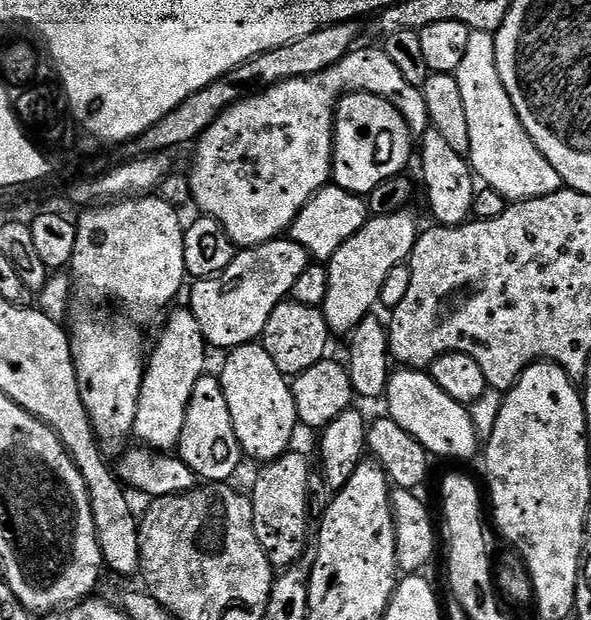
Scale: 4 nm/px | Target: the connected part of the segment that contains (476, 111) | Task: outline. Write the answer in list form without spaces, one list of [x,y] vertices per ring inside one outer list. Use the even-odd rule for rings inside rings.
[[[470,32],[467,42],[467,54],[463,54],[463,62],[459,62],[456,73],[459,82],[459,94],[463,94],[463,107],[467,109],[467,130],[471,133],[471,150],[468,161],[475,173],[476,179],[482,185],[494,188],[501,196],[506,196],[506,201],[516,202],[543,198],[547,194],[561,191],[561,175],[547,162],[545,155],[535,146],[531,134],[519,122],[519,114],[515,114],[515,106],[499,78],[497,59],[495,58],[495,36],[491,32]]]

